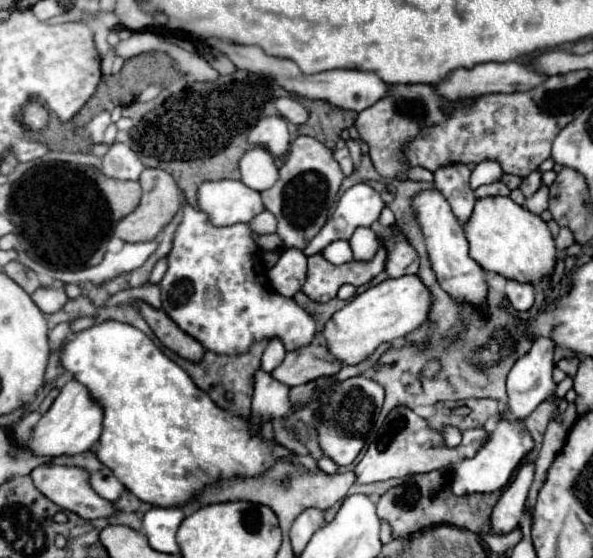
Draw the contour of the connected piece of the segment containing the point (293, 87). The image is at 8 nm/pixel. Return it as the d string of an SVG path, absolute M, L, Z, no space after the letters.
M209 37L209 39L205 39L205 43L211 49L221 51L239 69L245 69L245 71L251 71L251 73L263 73L265 77L271 77L277 85L281 85L283 89L287 89L291 93L297 93L297 95L307 97L307 99L323 99L323 101L329 101L331 105L337 105L341 109L349 109L349 111L359 113L359 111L371 107L375 101L379 101L379 97L383 97L383 89L387 89L387 85L383 85L383 81L379 81L379 77L375 77L375 73L333 69L333 71L323 71L323 73L317 73L317 75L305 75L297 67L297 63L293 63L291 59L269 57L269 55L263 53L261 47L227 43L227 41L221 41L217 37Z

